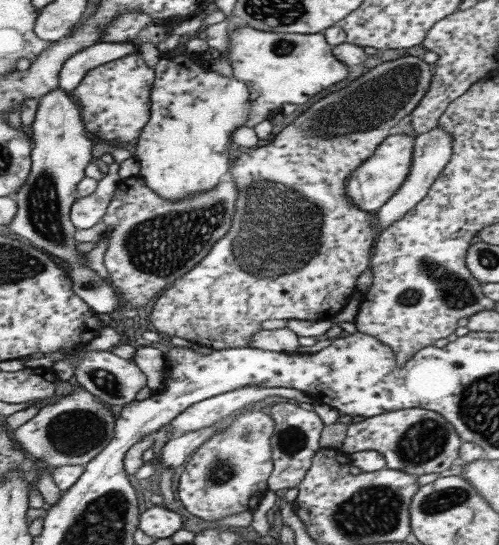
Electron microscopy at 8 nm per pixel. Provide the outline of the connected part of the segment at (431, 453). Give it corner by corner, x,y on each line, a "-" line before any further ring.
397,409
347,426
344,440
338,447
340,451
348,455
366,449
378,451
384,458
386,469
398,469
416,478
426,473
447,471
451,469
452,461
459,457
462,441
458,434
441,415
427,409

